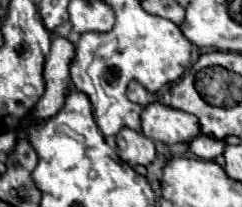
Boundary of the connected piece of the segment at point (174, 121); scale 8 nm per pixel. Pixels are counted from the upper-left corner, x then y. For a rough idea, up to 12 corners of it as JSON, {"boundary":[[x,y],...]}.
{"boundary":[[151,102],[141,130],[151,140],[175,144],[195,138],[193,114]]}

